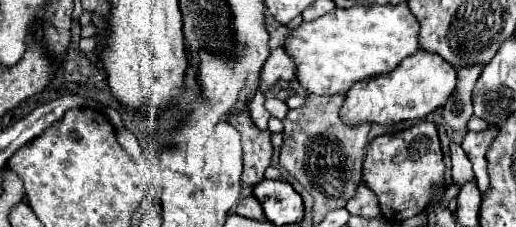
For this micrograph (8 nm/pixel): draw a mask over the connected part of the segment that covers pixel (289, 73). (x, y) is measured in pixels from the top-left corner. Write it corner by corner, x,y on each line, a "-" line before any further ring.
278,47
270,53
270,57
262,69
260,91
268,91
268,87
274,85
278,79
284,79
284,81
296,79
296,63
288,55
286,47

